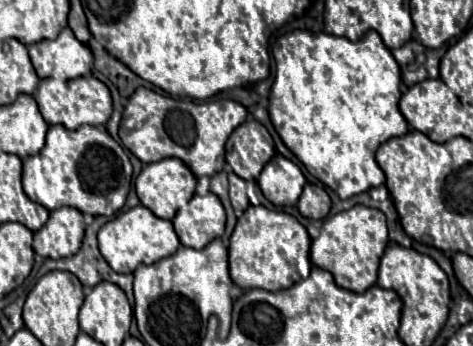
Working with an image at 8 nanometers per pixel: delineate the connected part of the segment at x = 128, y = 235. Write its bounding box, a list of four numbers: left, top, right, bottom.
[98,205,180,273]

